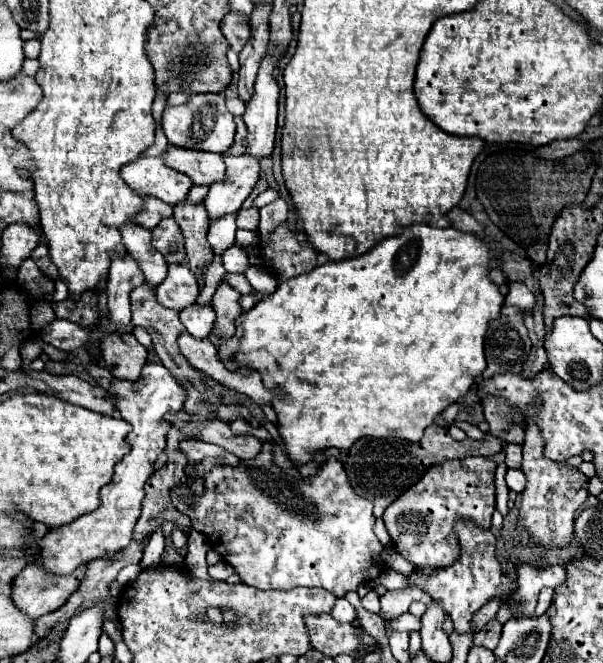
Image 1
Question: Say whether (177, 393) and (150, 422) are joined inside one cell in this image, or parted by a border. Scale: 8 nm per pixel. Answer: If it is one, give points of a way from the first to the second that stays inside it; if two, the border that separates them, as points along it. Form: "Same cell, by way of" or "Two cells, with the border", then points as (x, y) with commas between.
Same cell, by way of (162, 391)

